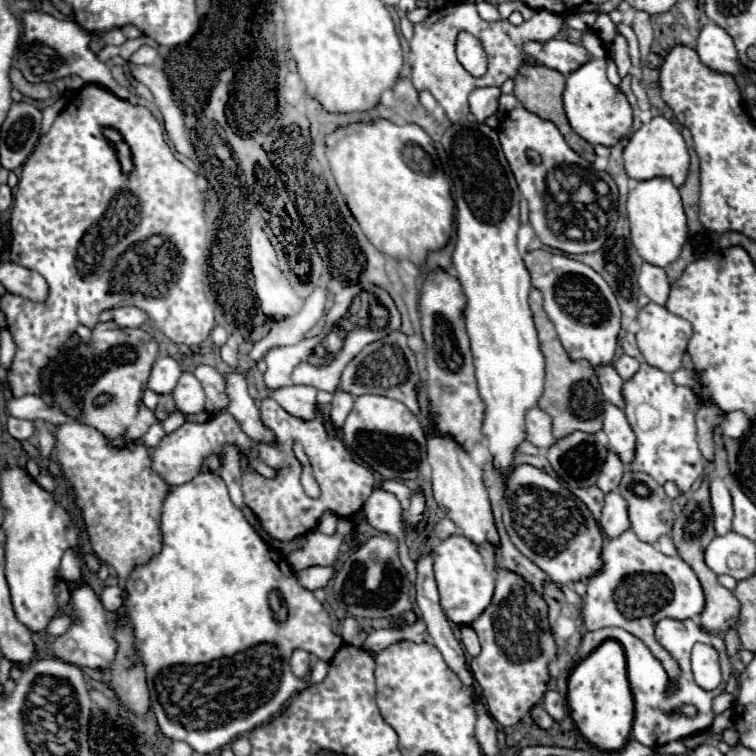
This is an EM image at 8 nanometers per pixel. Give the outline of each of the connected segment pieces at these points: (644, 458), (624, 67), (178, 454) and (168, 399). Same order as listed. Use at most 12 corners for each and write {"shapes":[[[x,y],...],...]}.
{"shapes":[[[642,363],[624,383],[630,469],[682,491],[708,463],[690,387]],[[616,33],[612,41],[612,59],[618,73],[630,73],[628,41]],[[226,411],[184,423],[154,449],[152,467],[170,487],[192,481],[226,445],[266,479],[276,471]],[[172,395],[158,399],[156,417],[164,421],[174,411]]]}

